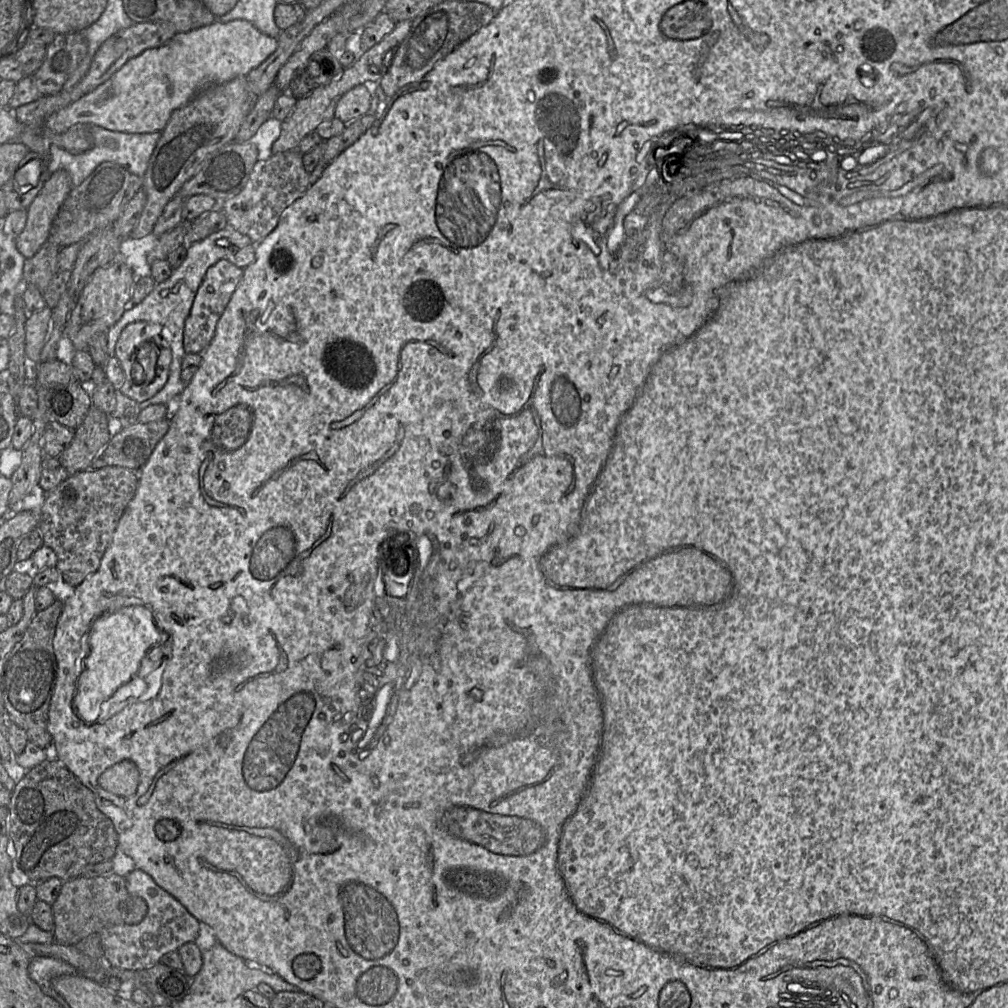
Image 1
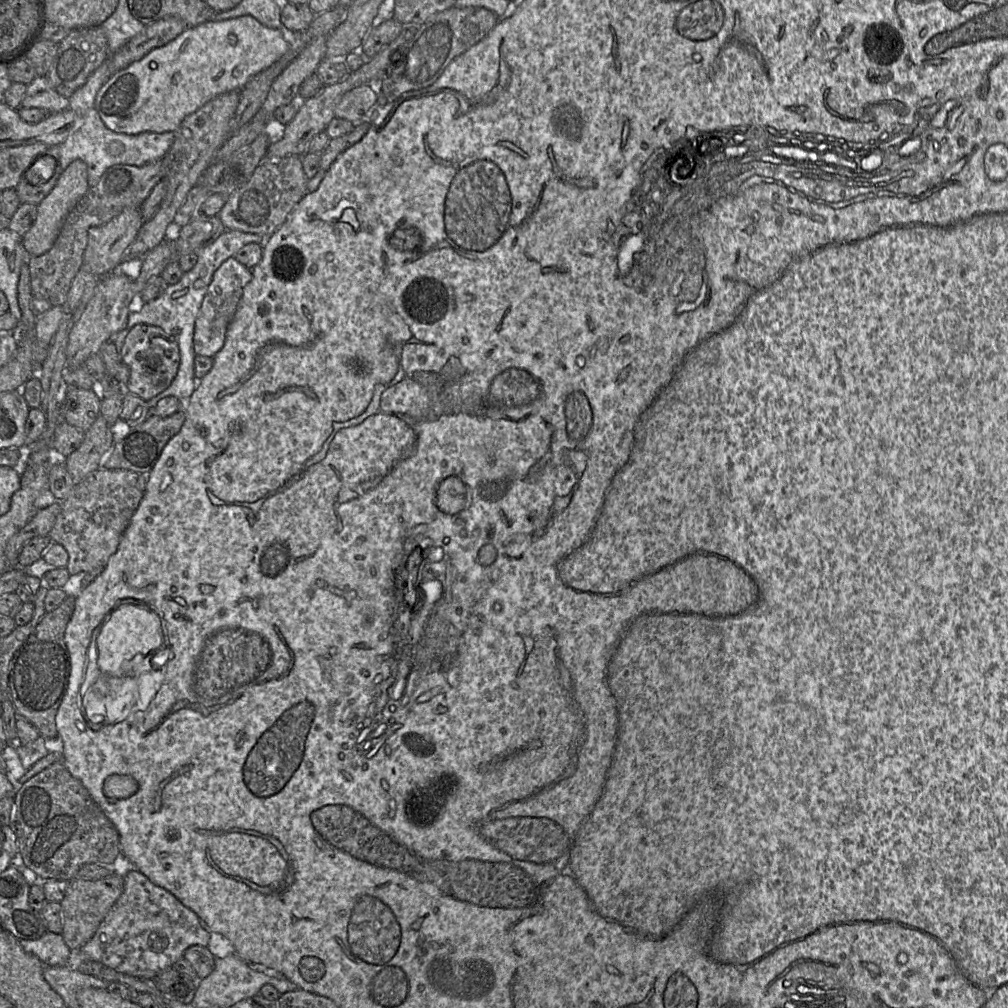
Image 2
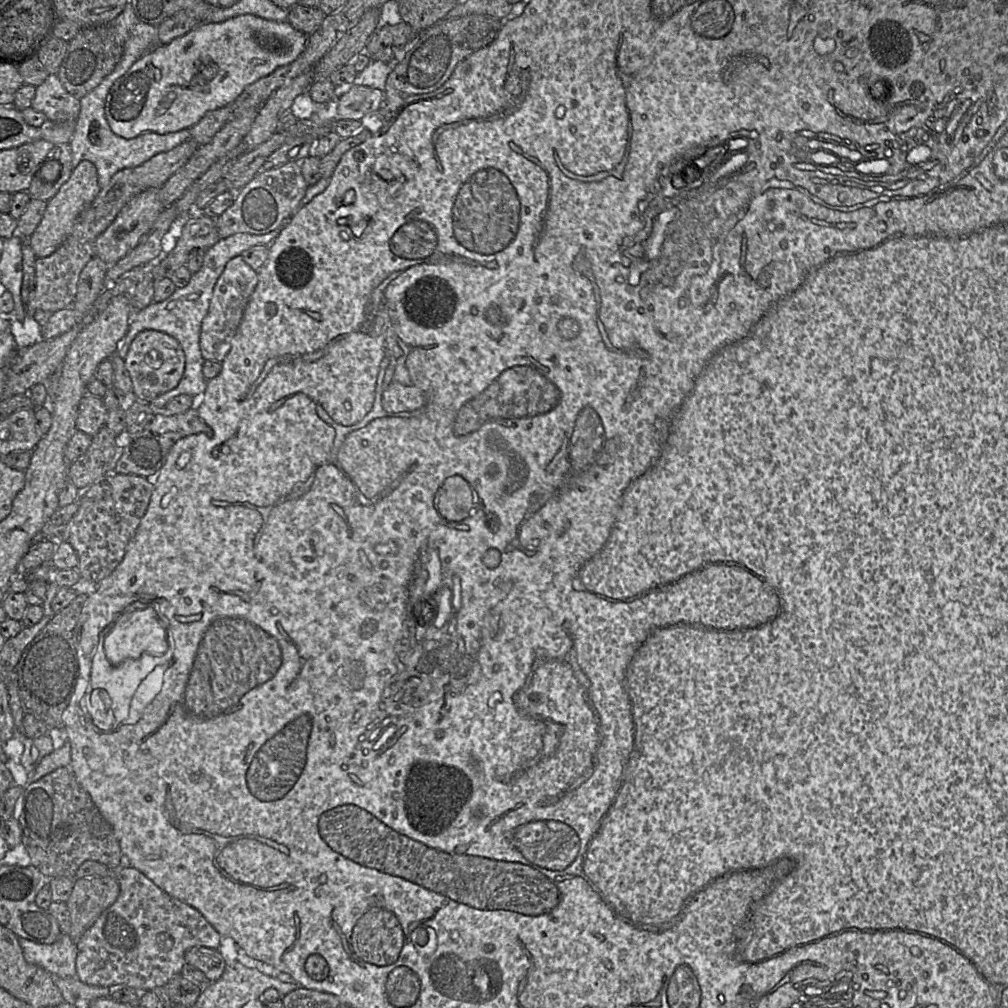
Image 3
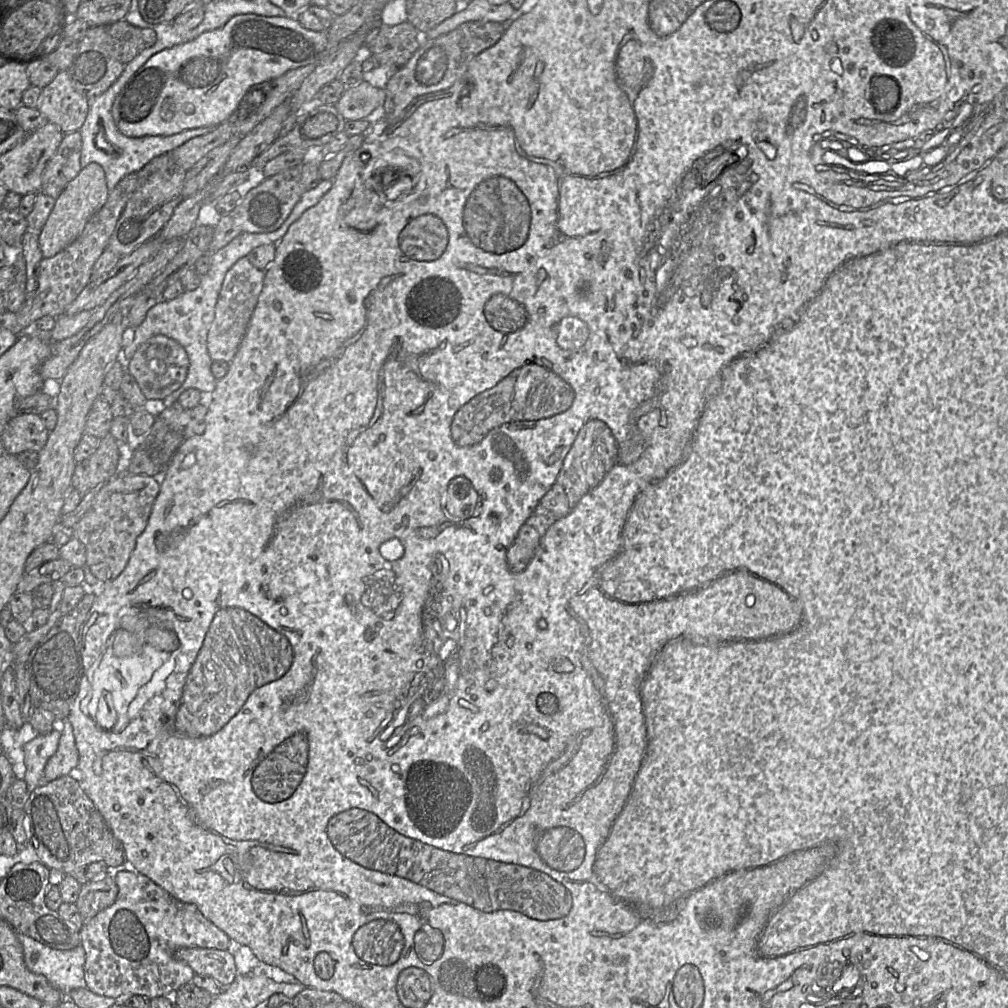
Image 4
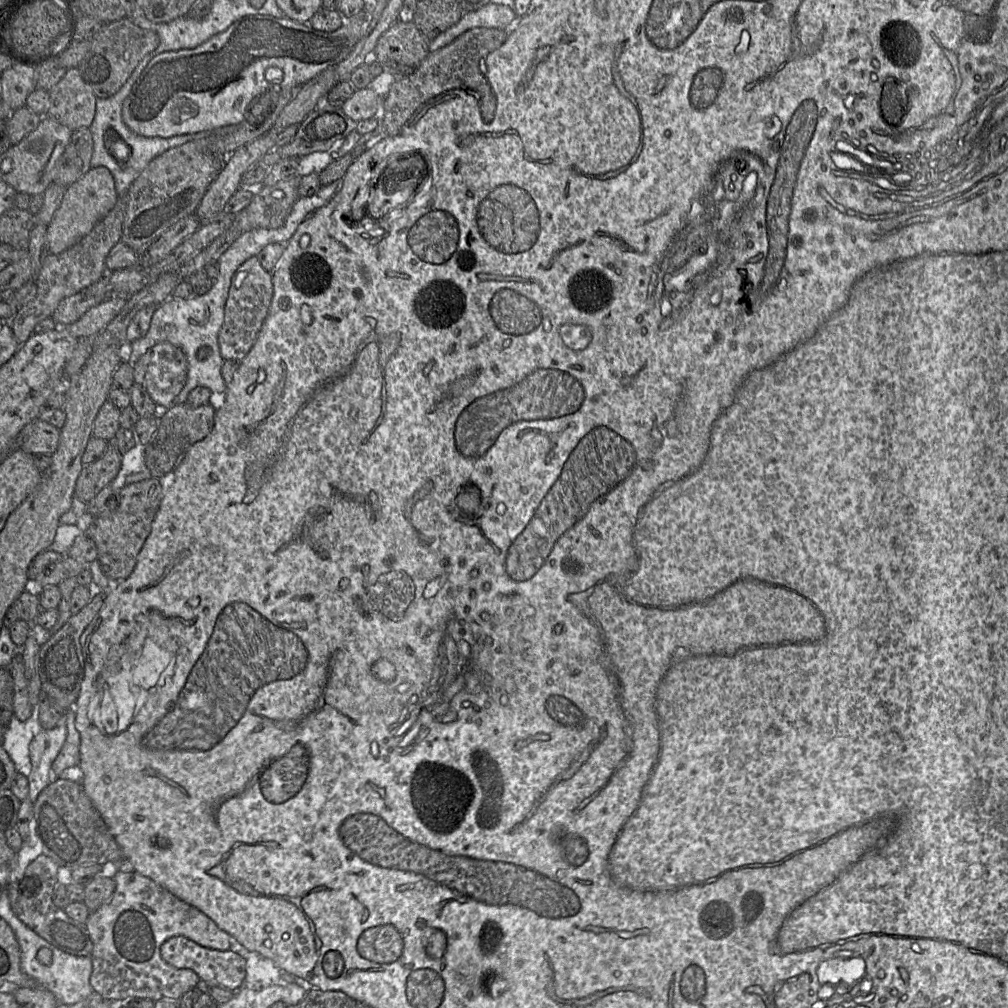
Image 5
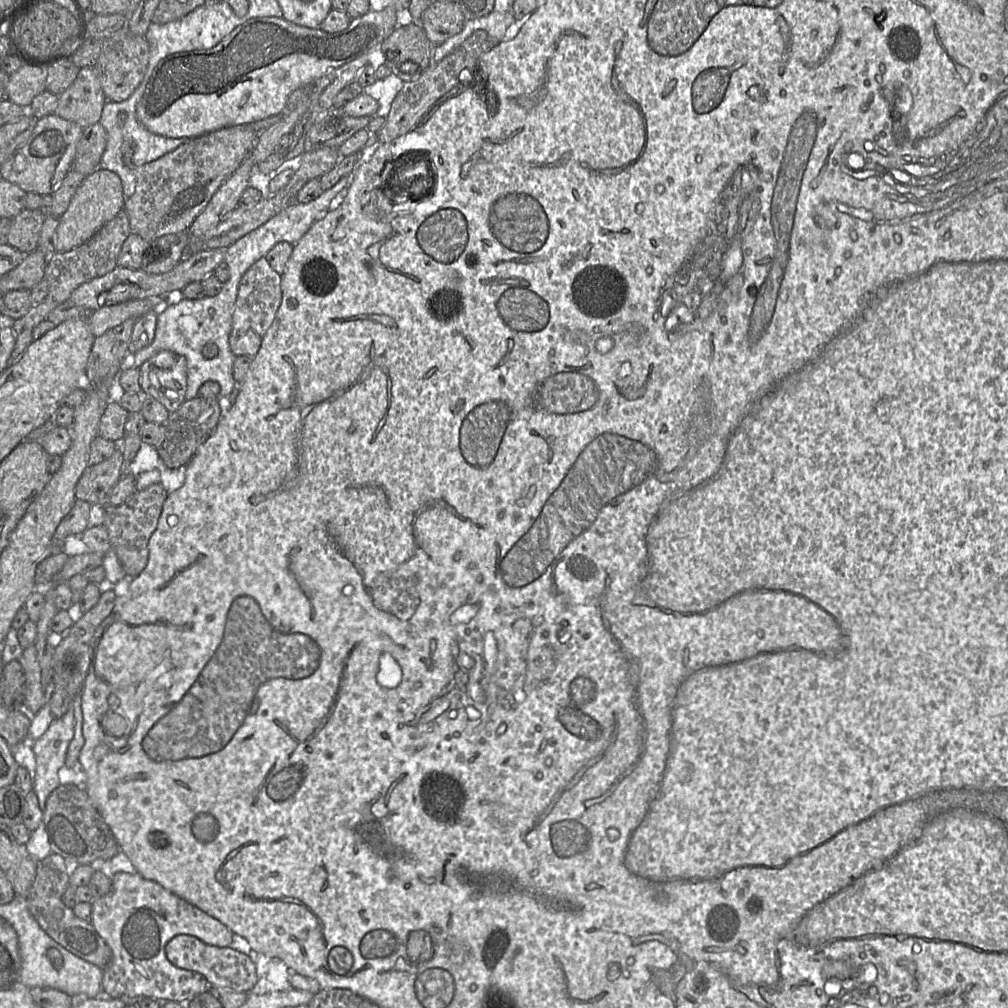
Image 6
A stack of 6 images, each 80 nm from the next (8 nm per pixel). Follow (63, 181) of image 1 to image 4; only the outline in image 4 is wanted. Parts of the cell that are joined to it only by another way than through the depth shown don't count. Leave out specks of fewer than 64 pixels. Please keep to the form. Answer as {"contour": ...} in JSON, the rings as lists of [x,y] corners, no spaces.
{"contour":[[[90,163],[82,167],[56,198],[54,207],[38,235],[38,243],[44,258],[51,258],[74,242],[83,232],[90,218],[106,203],[109,190],[103,167]]]}

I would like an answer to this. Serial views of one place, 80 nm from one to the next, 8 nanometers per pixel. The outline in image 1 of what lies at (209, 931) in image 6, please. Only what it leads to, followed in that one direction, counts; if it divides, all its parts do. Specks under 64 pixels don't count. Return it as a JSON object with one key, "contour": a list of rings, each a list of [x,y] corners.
{"contour":[[[135,869],[125,876],[125,880],[128,892],[142,898],[147,903],[148,911],[138,924],[115,925],[101,931],[103,957],[112,966],[133,971],[147,969],[160,963],[166,953],[177,951],[185,943],[196,940],[199,921],[149,874]]]}

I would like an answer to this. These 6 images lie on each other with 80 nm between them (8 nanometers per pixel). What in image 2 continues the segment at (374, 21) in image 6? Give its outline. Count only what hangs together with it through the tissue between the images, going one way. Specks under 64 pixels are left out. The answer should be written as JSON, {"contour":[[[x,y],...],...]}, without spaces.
{"contour":[[[252,16],[207,21],[187,27],[166,45],[113,73],[97,93],[94,106],[105,126],[116,133],[174,132],[185,117],[223,93],[241,90],[251,77],[270,67],[288,50],[289,43],[281,30],[264,26]]]}

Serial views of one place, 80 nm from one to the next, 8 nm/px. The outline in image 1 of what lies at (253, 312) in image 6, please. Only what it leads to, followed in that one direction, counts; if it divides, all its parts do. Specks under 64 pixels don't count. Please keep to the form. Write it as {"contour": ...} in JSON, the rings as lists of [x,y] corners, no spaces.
{"contour":[[[222,259],[210,266],[197,290],[190,313],[185,320],[183,347],[186,353],[201,353],[214,337],[218,320],[243,277],[243,269]]]}

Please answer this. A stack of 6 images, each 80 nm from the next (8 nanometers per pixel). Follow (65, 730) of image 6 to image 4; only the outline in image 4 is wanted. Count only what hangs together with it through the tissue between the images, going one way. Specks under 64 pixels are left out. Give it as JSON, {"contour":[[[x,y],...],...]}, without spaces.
{"contour":[[[53,730],[47,734],[38,735],[24,745],[24,763],[26,765],[24,780],[28,793],[42,784],[44,768],[47,761],[56,753],[60,737],[61,732]]]}

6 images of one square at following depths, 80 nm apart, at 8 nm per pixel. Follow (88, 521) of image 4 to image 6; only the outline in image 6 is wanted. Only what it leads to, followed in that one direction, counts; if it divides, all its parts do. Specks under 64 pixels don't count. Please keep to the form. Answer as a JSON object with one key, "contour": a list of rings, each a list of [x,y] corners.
{"contour":[[[161,482],[152,484],[144,490],[135,491],[129,496],[122,504],[116,507],[110,507],[106,509],[105,519],[103,525],[106,527],[109,540],[110,549],[113,549],[116,556],[124,569],[125,573],[130,577],[135,577],[142,572],[146,567],[148,561],[148,543],[149,540],[156,530],[159,517],[162,512],[164,501],[167,498],[168,493],[163,488]]]}

